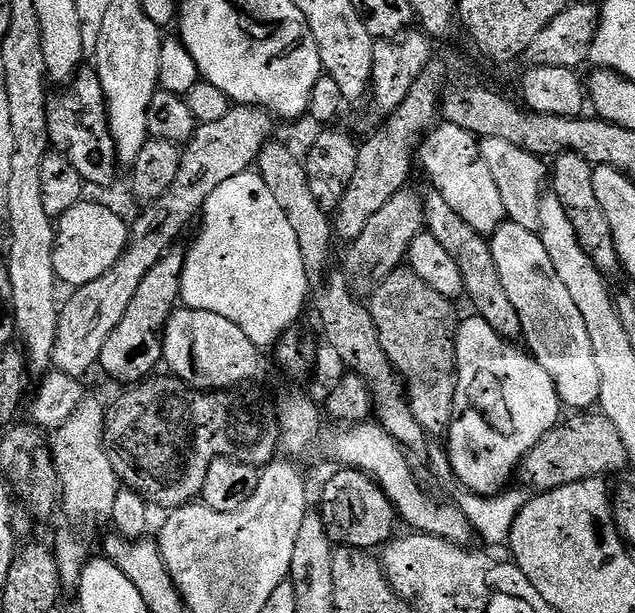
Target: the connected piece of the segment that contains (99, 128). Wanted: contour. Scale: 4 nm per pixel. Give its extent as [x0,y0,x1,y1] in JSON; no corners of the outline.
[47,67,119,187]

